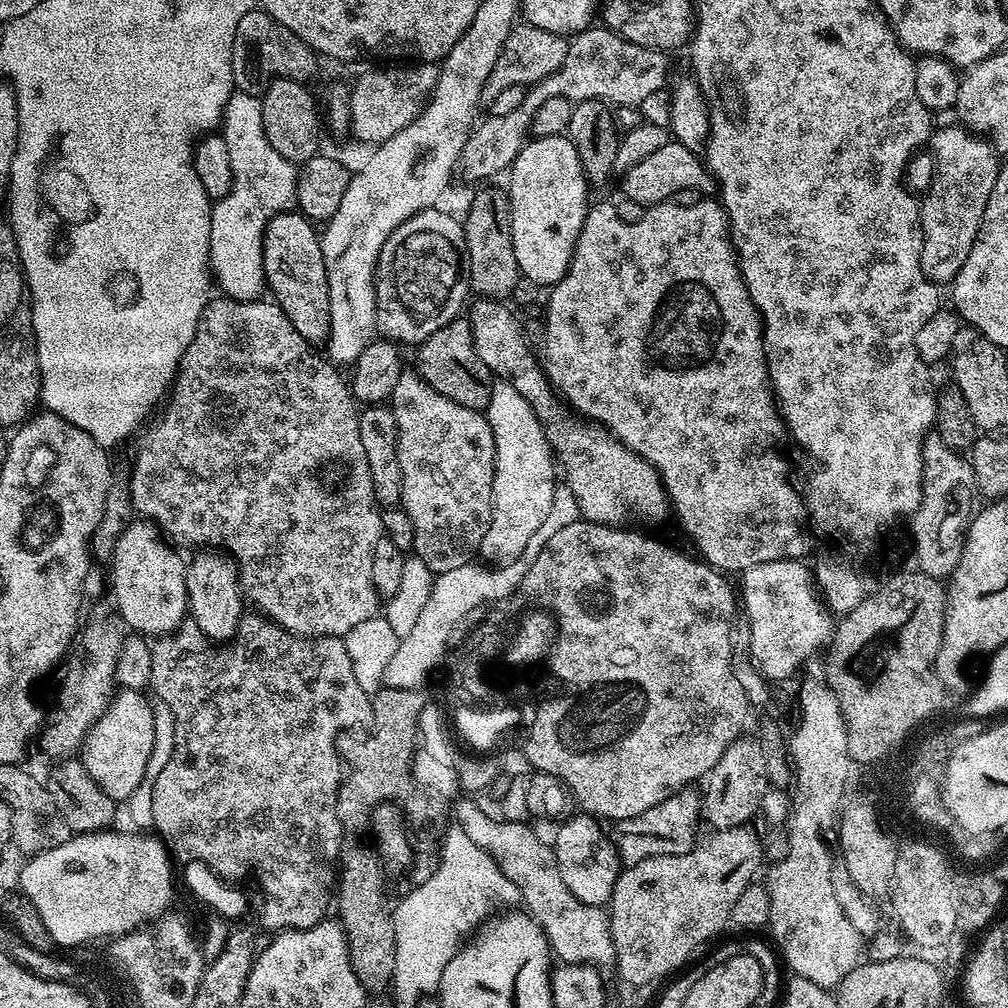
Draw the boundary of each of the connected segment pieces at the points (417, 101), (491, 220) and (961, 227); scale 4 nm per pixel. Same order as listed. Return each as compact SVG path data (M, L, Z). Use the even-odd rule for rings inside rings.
M415 62L409 68L380 68L377 72L364 72L350 88L353 110L351 135L367 146L385 144L398 130L416 121L428 103L438 82L439 67L432 62Z
M496 190L478 193L463 219L468 256L468 283L473 295L483 299L505 299L520 279L520 267L514 257L511 205L507 195Z
M962 126L955 127L937 127L930 137L930 149L936 155L936 177L928 197L919 201L920 229L924 235L920 270L937 286L951 285L958 270L962 270L962 262L966 262L976 241L986 202L990 202L990 190L994 190L1001 166L996 150L987 139Z

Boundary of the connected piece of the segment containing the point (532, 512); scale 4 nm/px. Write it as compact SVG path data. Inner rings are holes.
M493 383L486 415L494 434L496 469L492 483L492 521L486 534L482 534L478 556L485 565L497 566L514 562L529 537L545 521L551 494L558 483L558 468L539 418L512 384Z

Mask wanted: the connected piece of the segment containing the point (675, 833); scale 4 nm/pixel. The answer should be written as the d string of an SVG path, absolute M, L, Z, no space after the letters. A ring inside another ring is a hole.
M689 786L658 802L658 806L650 806L650 810L642 810L642 814L634 814L634 818L630 818L630 822L634 822L634 819L644 822L648 818L652 822L652 830L642 826L642 830L638 828L630 832L626 830L625 820L615 821L610 828L610 839L616 845L616 855L619 856L621 865L637 864L646 858L662 858L689 852L698 842L696 827L701 827L702 824L701 803L701 793Z

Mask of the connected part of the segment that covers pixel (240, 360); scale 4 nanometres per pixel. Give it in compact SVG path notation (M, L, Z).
M227 298L209 299L208 304L202 310L202 318L198 318L198 330L194 334L194 338L190 342L190 346L186 350L186 354L180 359L180 367L176 373L176 379L170 388L170 395L167 397L166 403L163 405L164 413L160 416L160 421L149 430L144 436L144 441L140 444L140 449L136 452L136 461L131 461L130 467L132 471L132 506L133 509L141 517L147 518L153 524L159 526L173 541L181 540L184 544L200 544L196 546L219 546L225 553L231 555L236 561L240 570L240 586L245 597L248 596L257 604L259 611L267 616L269 620L280 625L290 634L295 636L303 636L305 638L315 638L317 636L338 636L345 637L347 633L358 626L359 623L365 623L367 620L373 619L377 615L376 604L378 605L378 597L374 590L374 582L370 578L370 558L376 543L382 539L382 531L380 518L381 513L378 511L377 505L374 503L372 495L372 483L370 482L370 462L366 462L366 450L362 450L362 434L358 434L358 426L360 425L360 417L358 415L357 401L352 398L352 389L349 381L340 377L341 369L333 364L331 360L320 356L319 351L313 350L302 338L302 334L298 334L298 330L294 330L294 326L290 323L290 318L286 318L283 312L275 302L268 298L258 300L230 300Z

